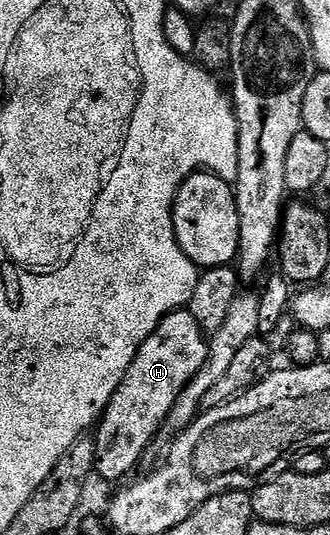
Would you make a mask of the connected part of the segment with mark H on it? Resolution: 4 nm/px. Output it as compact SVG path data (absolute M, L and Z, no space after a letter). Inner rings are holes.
M190 309L174 310L161 320L161 324L141 344L125 380L109 400L107 411L97 423L95 439L95 474L107 482L122 483L127 473L143 458L151 441L167 425L177 396L201 372L207 359L208 335L203 333L201 324L191 315Z

